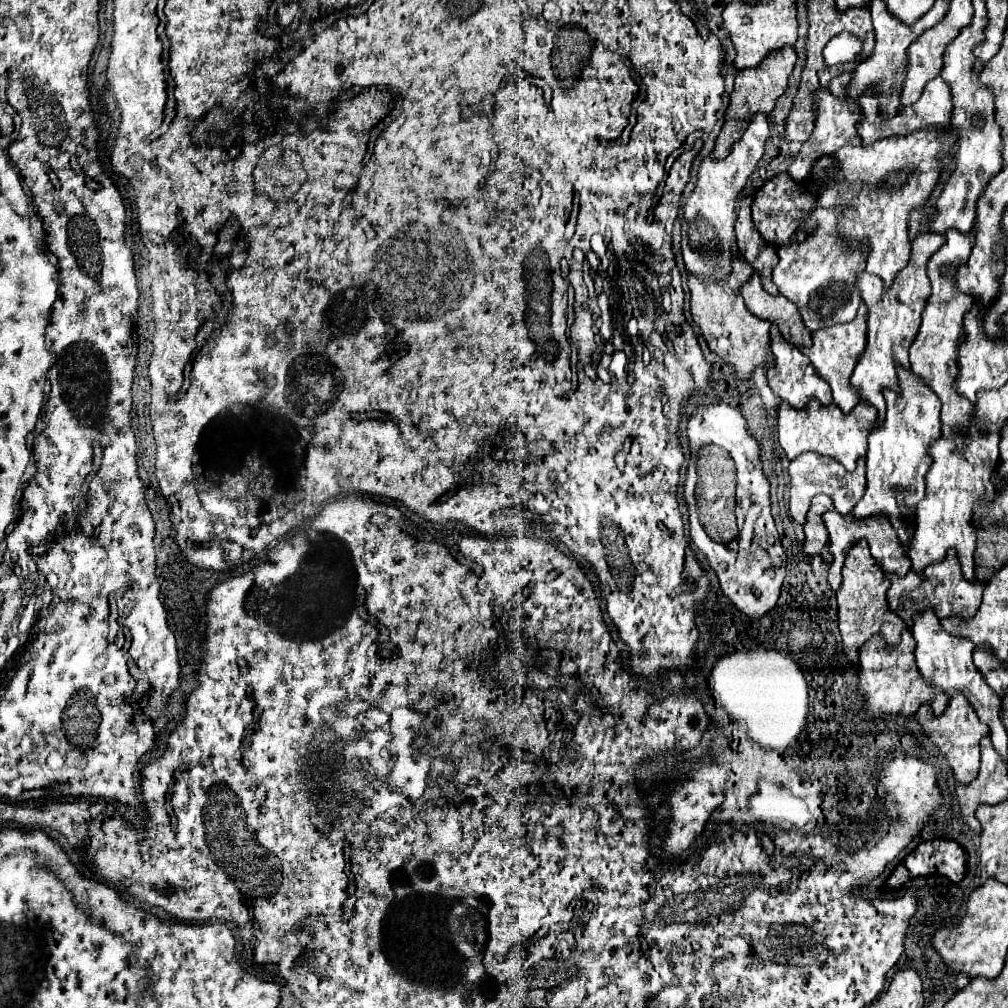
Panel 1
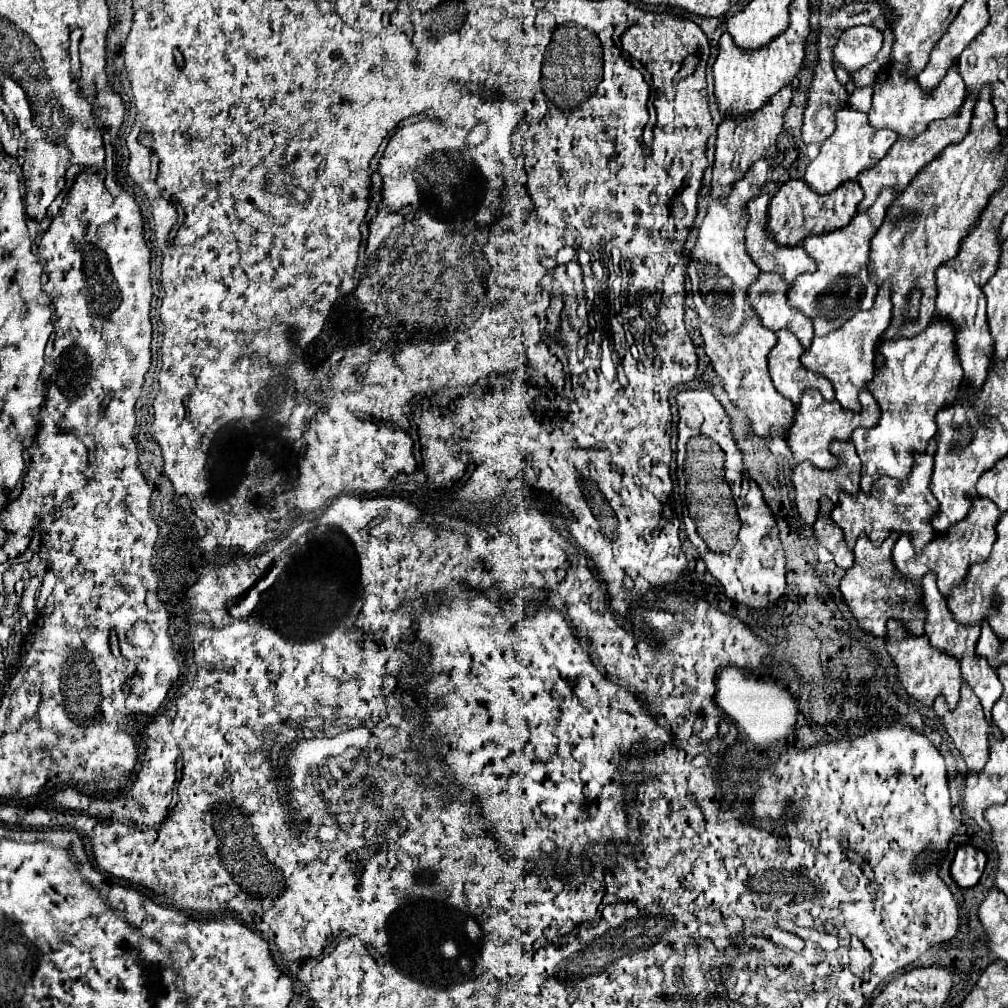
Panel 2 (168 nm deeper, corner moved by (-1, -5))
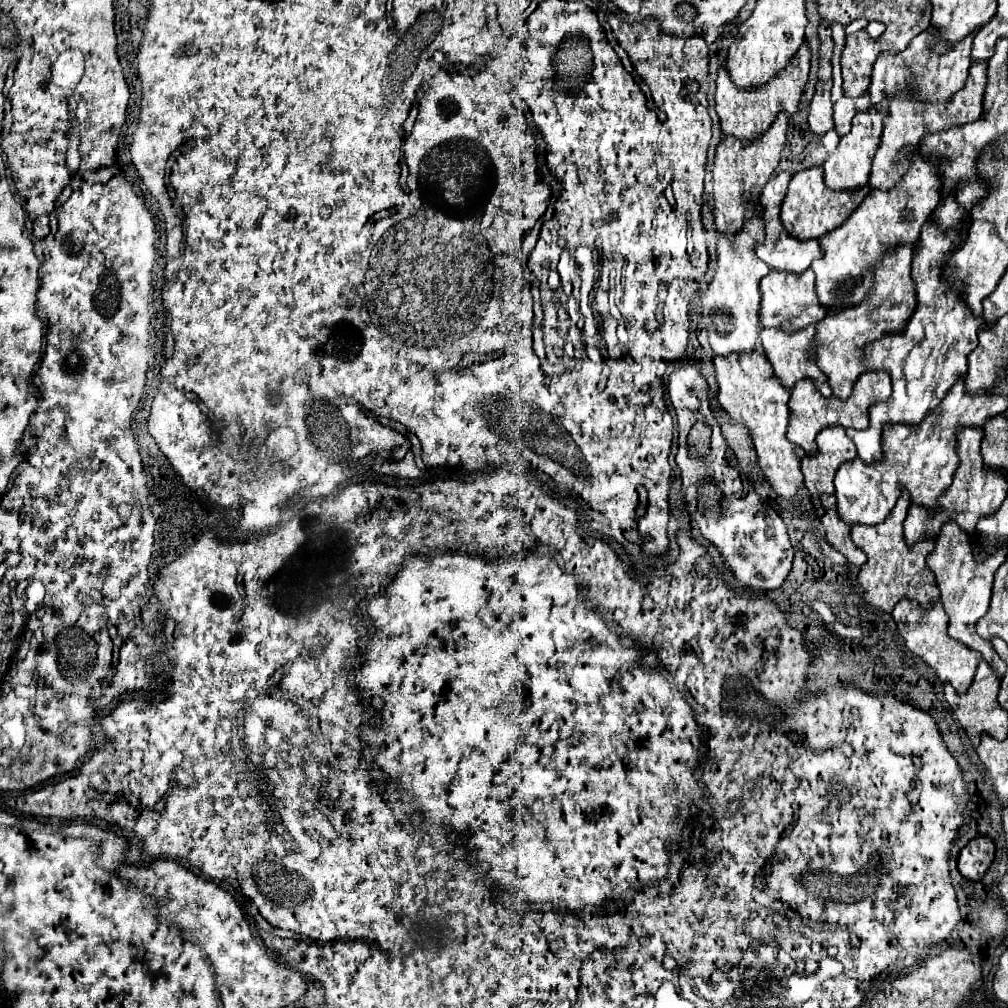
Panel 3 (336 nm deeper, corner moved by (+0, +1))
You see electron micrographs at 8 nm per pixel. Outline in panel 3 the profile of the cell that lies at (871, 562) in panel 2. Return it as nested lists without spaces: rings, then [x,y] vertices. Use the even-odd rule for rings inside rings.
[[[900,496],[900,500],[896,502],[896,508],[890,512],[884,524],[876,524],[876,528],[864,528],[856,524],[856,528],[852,528],[852,542],[868,556],[866,564],[860,566],[860,572],[858,572],[858,584],[864,590],[864,600],[866,604],[888,614],[892,612],[894,604],[902,598],[916,600],[922,610],[928,610],[928,608],[932,610],[932,604],[940,598],[934,574],[926,566],[926,556],[928,552],[932,552],[934,540],[932,538],[920,540],[912,544],[912,548],[904,542],[902,522],[906,518],[908,506],[910,506],[908,496]]]

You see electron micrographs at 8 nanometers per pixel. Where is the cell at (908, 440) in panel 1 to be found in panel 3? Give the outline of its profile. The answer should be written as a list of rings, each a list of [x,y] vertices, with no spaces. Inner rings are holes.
[[[950,196],[946,198],[932,222],[922,226],[922,248],[918,250],[916,258],[912,260],[912,280],[916,282],[916,310],[912,312],[906,328],[902,332],[888,332],[880,340],[874,340],[864,346],[862,352],[862,366],[866,370],[884,370],[892,378],[892,396],[884,402],[874,402],[870,406],[870,426],[866,430],[846,430],[848,438],[856,444],[858,456],[864,464],[880,462],[882,452],[882,430],[884,424],[908,424],[918,426],[946,396],[946,392],[964,378],[966,372],[966,356],[978,344],[978,328],[984,326],[984,318],[972,316],[968,306],[952,292],[944,288],[940,280],[940,272],[946,266],[946,254],[952,248],[950,238],[944,236],[948,228],[960,228],[964,218],[964,210],[956,206],[956,200]]]

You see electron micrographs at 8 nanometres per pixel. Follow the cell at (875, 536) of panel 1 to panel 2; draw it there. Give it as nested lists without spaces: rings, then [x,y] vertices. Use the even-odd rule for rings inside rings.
[[[931,440],[925,452],[915,452],[913,470],[905,482],[895,478],[879,478],[869,494],[863,490],[859,490],[855,496],[849,492],[839,494],[839,504],[833,508],[831,518],[843,528],[849,548],[853,548],[855,538],[861,534],[867,534],[867,538],[879,546],[891,530],[901,534],[909,532],[917,552],[921,552],[923,546],[933,540],[933,526],[929,526],[929,514],[937,510],[937,498],[933,498],[933,492],[929,490],[929,478],[933,474],[933,450],[937,450],[937,442]]]

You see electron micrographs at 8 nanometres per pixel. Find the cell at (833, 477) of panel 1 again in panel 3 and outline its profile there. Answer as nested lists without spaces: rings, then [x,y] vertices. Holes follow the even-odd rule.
[[[824,428],[820,436],[816,436],[818,444],[818,454],[816,456],[806,456],[802,460],[802,474],[804,474],[804,486],[810,492],[812,504],[816,516],[819,518],[825,513],[822,504],[818,502],[820,494],[832,494],[834,492],[834,474],[840,468],[840,464],[854,460],[856,446],[852,440],[846,436],[844,428]]]

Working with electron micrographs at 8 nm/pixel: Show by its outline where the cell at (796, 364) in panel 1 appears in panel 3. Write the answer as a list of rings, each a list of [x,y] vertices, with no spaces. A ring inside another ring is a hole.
[[[808,326],[800,332],[788,334],[782,332],[778,328],[762,328],[760,330],[760,338],[762,338],[762,348],[766,354],[766,360],[772,364],[772,370],[776,374],[776,378],[784,384],[784,388],[792,388],[798,380],[812,380],[816,384],[816,388],[822,392],[822,396],[832,396],[832,390],[828,386],[828,380],[824,376],[824,372],[820,372],[820,368],[816,368],[816,362],[812,360],[812,336],[814,336],[814,326]]]

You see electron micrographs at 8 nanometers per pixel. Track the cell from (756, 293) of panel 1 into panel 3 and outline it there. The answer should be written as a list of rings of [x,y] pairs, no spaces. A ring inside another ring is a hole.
[[[808,268],[802,274],[794,272],[782,272],[782,270],[770,270],[768,276],[760,282],[760,326],[772,326],[780,328],[784,332],[798,332],[798,328],[810,326],[810,322],[816,322],[824,318],[824,308],[818,304],[816,292],[814,292],[814,272]]]

